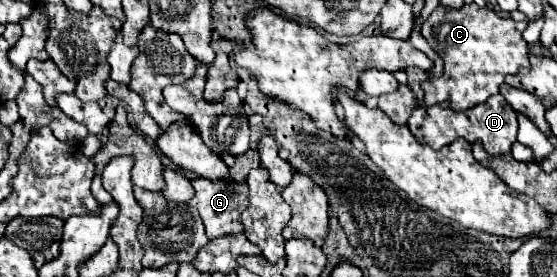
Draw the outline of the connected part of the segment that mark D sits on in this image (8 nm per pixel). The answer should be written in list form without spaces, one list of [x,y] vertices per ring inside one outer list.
[[[498,93],[494,97],[488,97],[482,105],[474,105],[462,113],[452,111],[448,107],[448,101],[426,107],[422,105],[420,109],[416,109],[410,119],[408,119],[408,127],[416,137],[422,137],[428,145],[432,145],[434,149],[440,149],[446,143],[452,143],[454,139],[462,137],[468,143],[474,141],[482,141],[484,149],[490,155],[502,155],[502,153],[510,153],[512,143],[516,141],[516,131],[518,131],[518,123],[516,123],[516,111],[508,105],[508,101]]]

